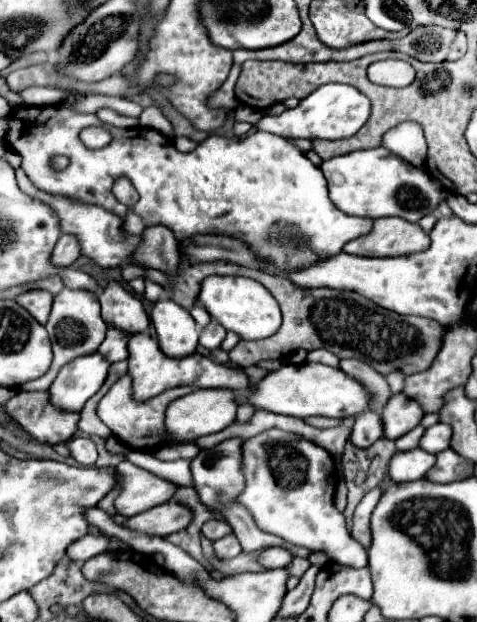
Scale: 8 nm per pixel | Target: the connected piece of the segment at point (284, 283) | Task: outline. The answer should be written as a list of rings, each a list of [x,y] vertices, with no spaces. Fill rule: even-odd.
[[[217,260],[217,262],[199,262],[181,268],[177,274],[167,276],[167,296],[175,302],[179,302],[183,308],[191,310],[195,306],[195,300],[201,290],[201,282],[211,274],[229,274],[229,276],[247,276],[257,282],[261,282],[279,302],[283,312],[283,324],[275,336],[265,338],[263,342],[245,342],[241,340],[231,352],[229,360],[239,364],[241,368],[249,368],[257,364],[259,360],[267,358],[283,358],[291,350],[319,350],[325,348],[333,352],[337,358],[357,358],[365,364],[369,364],[379,374],[387,376],[389,372],[401,370],[405,376],[417,374],[427,370],[435,356],[441,350],[443,336],[447,332],[447,326],[419,316],[401,316],[395,312],[389,312],[371,300],[363,298],[357,292],[347,290],[333,290],[333,288],[299,288],[287,278],[267,274],[263,270],[239,266],[235,262]]]

